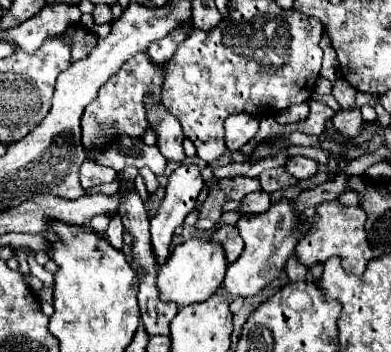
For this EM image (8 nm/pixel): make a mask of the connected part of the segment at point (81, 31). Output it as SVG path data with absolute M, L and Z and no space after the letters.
M79 23L69 25L69 29L65 29L65 33L57 35L57 37L71 41L71 57L73 57L73 61L85 59L91 53L93 45L97 45L97 35L93 31L89 31L87 27L79 25Z

